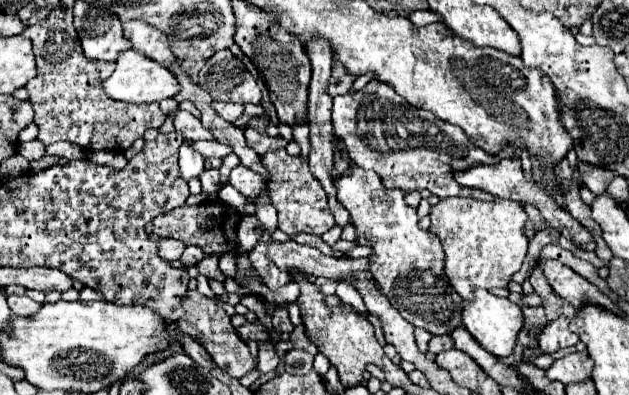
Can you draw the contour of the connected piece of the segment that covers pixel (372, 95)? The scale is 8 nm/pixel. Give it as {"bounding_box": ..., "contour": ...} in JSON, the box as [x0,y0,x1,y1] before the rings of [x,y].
{"bounding_box":[332,78,518,200],"contour":[[[372,78],[358,92],[334,98],[332,124],[334,132],[344,140],[356,166],[374,170],[386,188],[398,188],[404,194],[428,190],[438,198],[472,196],[478,200],[488,200],[482,190],[460,186],[454,178],[454,172],[468,170],[470,166],[494,164],[504,158],[516,158],[518,154],[514,144],[506,144],[496,156],[486,154],[466,138],[462,128],[436,118],[432,112],[410,106],[394,92],[392,86],[386,86],[386,82],[378,82],[376,78]]]}

